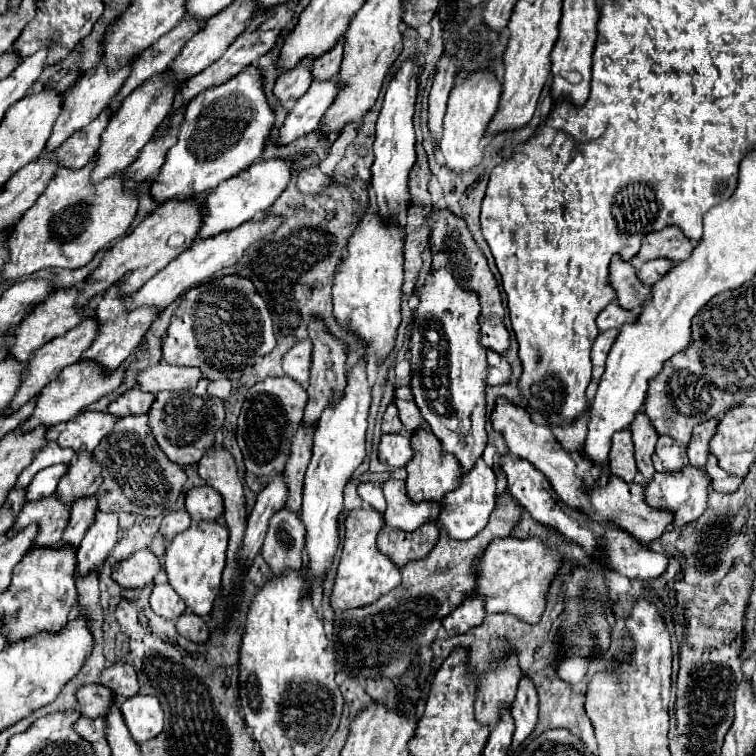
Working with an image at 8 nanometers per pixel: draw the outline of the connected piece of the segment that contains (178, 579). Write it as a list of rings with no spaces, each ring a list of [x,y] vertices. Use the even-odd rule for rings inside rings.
[[[200,523],[178,533],[166,547],[166,575],[174,591],[184,599],[186,607],[200,617],[206,617],[212,611],[216,597],[220,595],[222,571],[226,565],[226,547],[228,547],[228,529],[218,523]]]

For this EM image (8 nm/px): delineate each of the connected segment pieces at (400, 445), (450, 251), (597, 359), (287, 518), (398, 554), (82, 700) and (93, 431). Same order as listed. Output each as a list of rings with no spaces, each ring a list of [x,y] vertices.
[[[386,433],[382,435],[378,455],[382,463],[388,463],[392,467],[406,467],[414,451],[410,449],[410,439],[402,433]]]
[[[448,209],[438,211],[438,217],[428,215],[426,219],[428,227],[430,227],[430,251],[432,251],[432,269],[450,269],[450,273],[454,275],[454,279],[458,281],[458,285],[462,285],[462,289],[470,289],[474,293],[478,293],[480,299],[480,341],[484,347],[488,347],[488,385],[498,385],[498,383],[506,383],[510,377],[510,365],[506,363],[506,359],[498,353],[504,353],[510,345],[510,335],[504,327],[504,307],[502,307],[502,297],[498,291],[498,283],[486,263],[484,253],[480,251],[480,247],[476,245],[468,225],[464,219],[460,219],[458,215],[454,215]]]
[[[606,329],[606,331],[600,331],[598,339],[594,341],[594,347],[592,347],[592,363],[602,367],[606,363],[606,357],[614,345],[618,337],[618,329]]]
[[[280,509],[270,519],[266,541],[262,545],[262,557],[266,559],[274,575],[302,567],[304,537],[306,531],[302,519],[294,517],[290,511]]]
[[[432,521],[424,523],[414,533],[404,533],[404,531],[384,527],[378,537],[378,547],[396,565],[404,567],[408,561],[426,557],[434,549],[438,537],[440,537],[440,529]]]
[[[84,685],[78,693],[78,709],[84,717],[104,717],[106,711],[110,711],[110,701],[112,701],[112,691],[106,689],[104,685]]]
[[[82,411],[70,421],[66,421],[64,431],[58,437],[60,447],[70,447],[74,451],[86,449],[94,451],[96,445],[110,433],[120,417],[114,417],[108,411]]]

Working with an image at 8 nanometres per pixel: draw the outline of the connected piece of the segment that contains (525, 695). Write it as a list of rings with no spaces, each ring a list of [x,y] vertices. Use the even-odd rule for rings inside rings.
[[[522,677],[516,693],[516,701],[512,705],[512,717],[516,723],[512,747],[508,749],[508,755],[514,753],[514,749],[520,747],[520,743],[534,731],[534,725],[538,721],[538,695],[530,679]]]

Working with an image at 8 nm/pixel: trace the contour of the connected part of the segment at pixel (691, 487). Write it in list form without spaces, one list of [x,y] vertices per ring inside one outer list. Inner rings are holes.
[[[686,465],[684,469],[674,473],[656,473],[654,479],[646,485],[646,501],[658,509],[670,509],[674,513],[674,527],[696,521],[706,511],[708,495],[710,477],[706,477],[706,471],[692,465]]]

